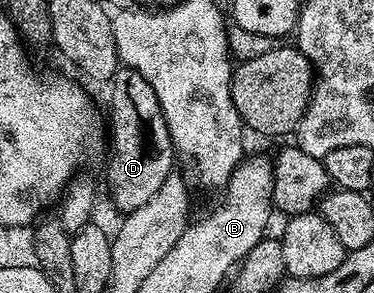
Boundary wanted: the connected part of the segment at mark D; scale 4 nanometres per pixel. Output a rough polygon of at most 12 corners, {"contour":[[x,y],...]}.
{"contour":[[117,68],[108,192],[120,214],[173,175],[154,86]]}

